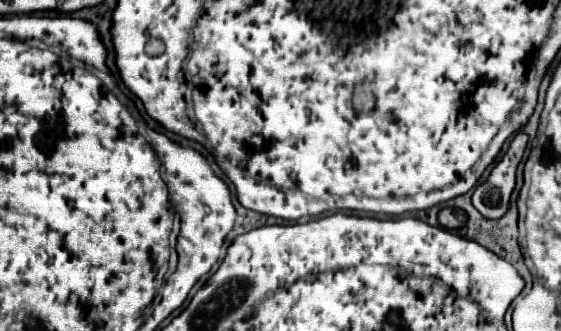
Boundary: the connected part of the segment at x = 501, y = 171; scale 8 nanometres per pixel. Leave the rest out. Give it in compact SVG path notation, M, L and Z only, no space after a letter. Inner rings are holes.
M519 131L509 143L503 159L493 167L487 181L483 181L473 193L475 209L487 219L499 219L509 207L509 197L515 187L515 171L527 147L527 133Z

